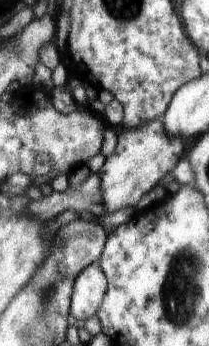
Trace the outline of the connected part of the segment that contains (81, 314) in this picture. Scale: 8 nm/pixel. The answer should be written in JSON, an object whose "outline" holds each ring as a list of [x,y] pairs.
{"outline":[[[97,262],[85,267],[75,279],[70,300],[70,316],[73,322],[84,322],[96,316],[101,306],[108,282]]]}

